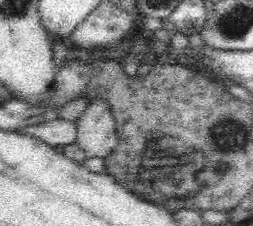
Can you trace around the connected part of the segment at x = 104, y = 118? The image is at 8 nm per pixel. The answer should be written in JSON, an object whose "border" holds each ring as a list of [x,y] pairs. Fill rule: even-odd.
{"border":[[[93,100],[76,121],[77,144],[87,158],[110,158],[122,146],[111,111],[112,106],[106,100]]]}

